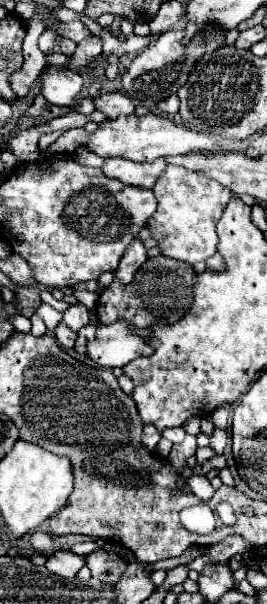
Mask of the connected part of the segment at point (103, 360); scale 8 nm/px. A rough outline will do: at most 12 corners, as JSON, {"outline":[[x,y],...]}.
{"outline":[[128,323],[98,325],[86,357],[98,367],[124,367],[152,355]]}

